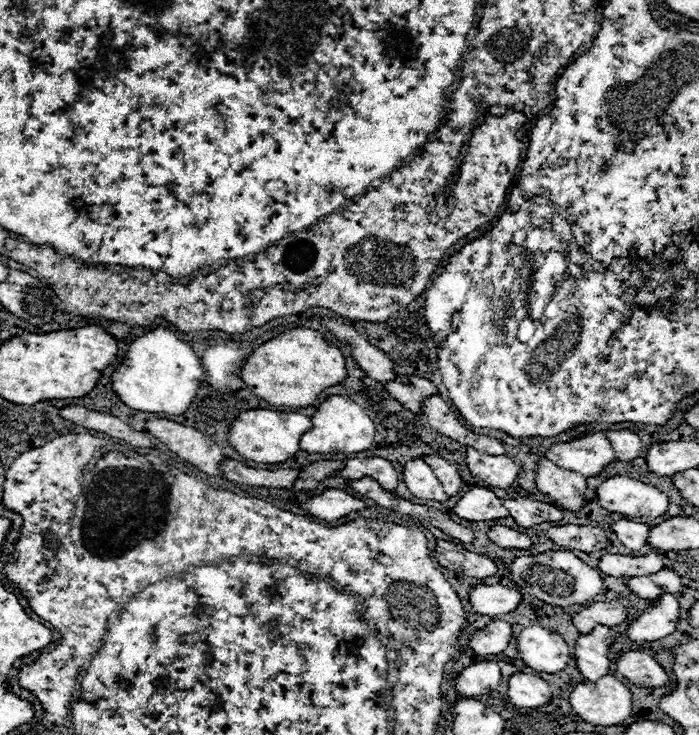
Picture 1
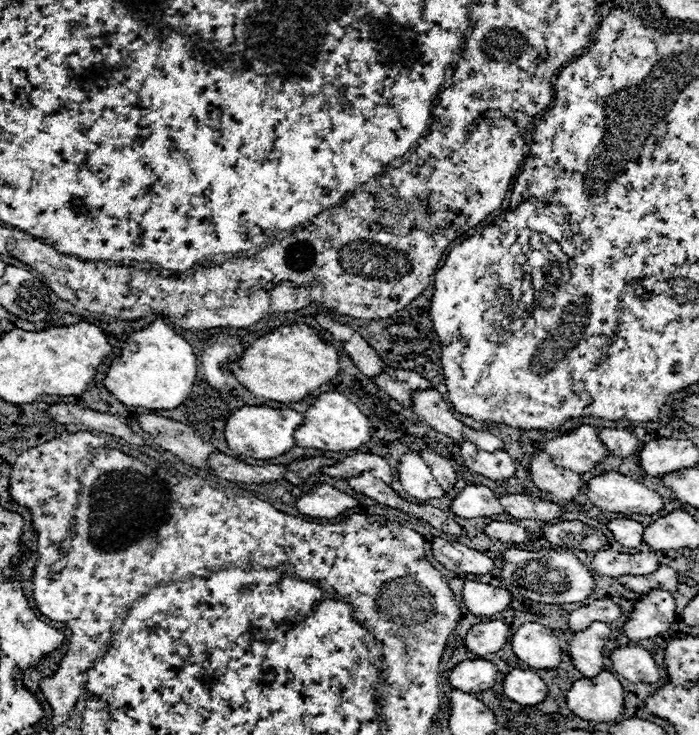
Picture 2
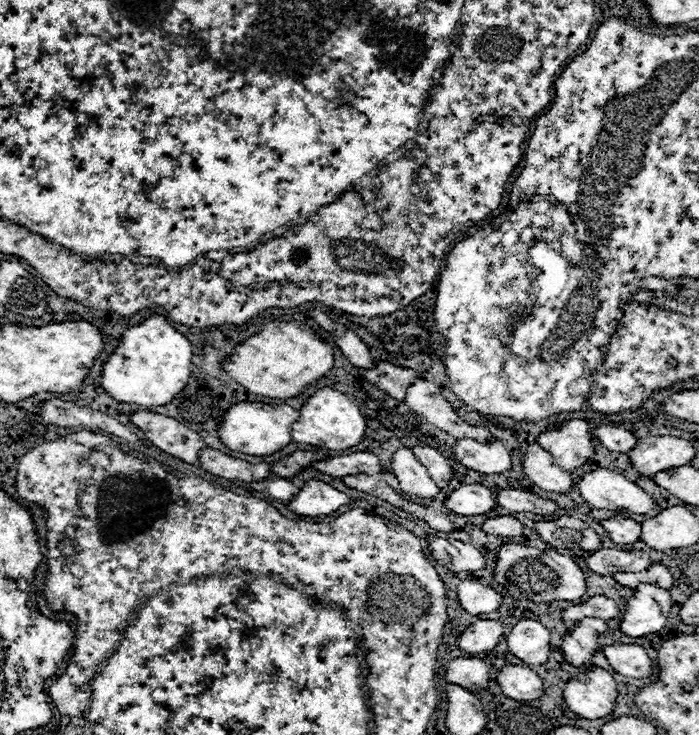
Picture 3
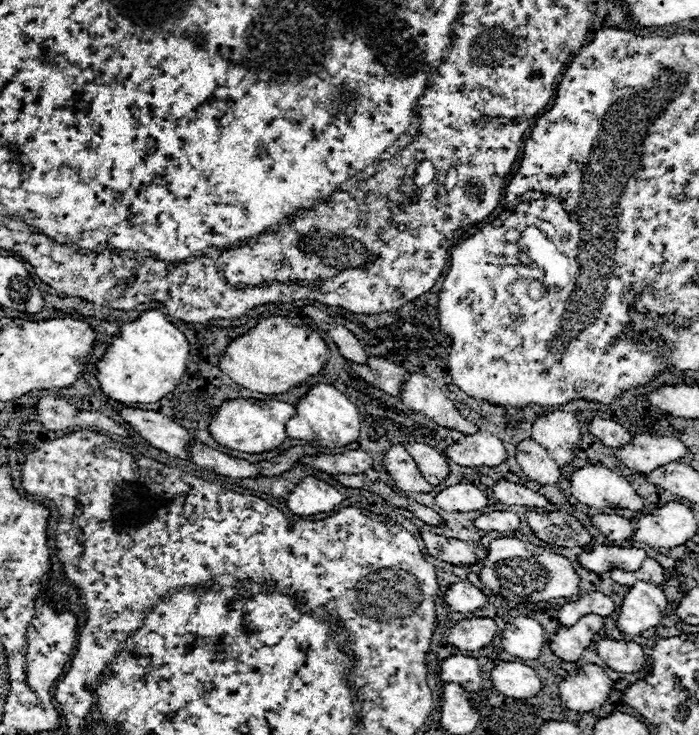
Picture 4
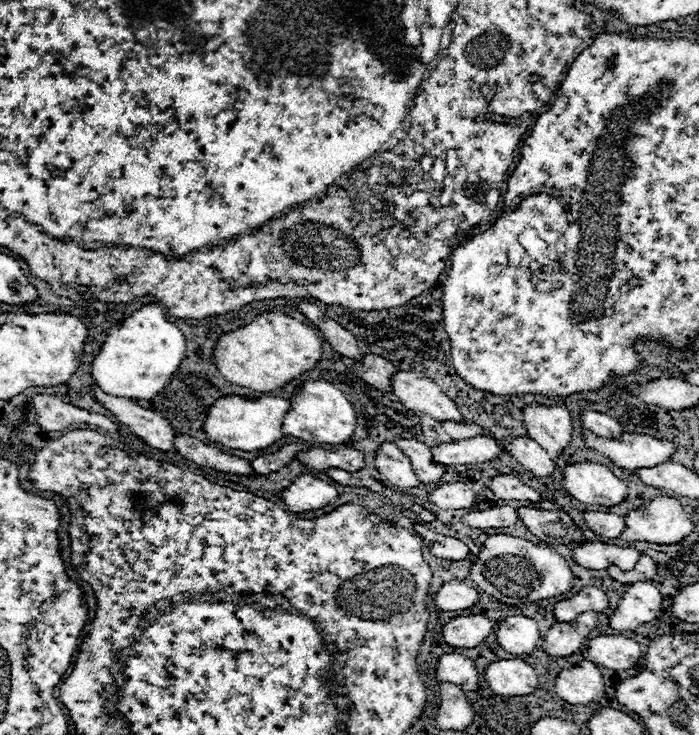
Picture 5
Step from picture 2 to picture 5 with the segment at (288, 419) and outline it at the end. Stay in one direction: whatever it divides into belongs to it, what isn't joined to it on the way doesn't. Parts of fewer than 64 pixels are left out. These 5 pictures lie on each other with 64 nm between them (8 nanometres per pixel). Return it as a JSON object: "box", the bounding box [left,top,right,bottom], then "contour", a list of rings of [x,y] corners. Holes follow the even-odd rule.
{"box":[204,396,290,452],"contour":[[[226,396],[224,400],[220,398],[220,402],[216,402],[216,406],[212,406],[206,422],[204,422],[204,432],[208,434],[210,440],[228,446],[228,448],[236,448],[236,450],[244,450],[244,452],[254,452],[254,450],[262,450],[272,446],[274,442],[278,442],[284,434],[282,434],[282,422],[284,416],[290,410],[290,402],[276,398],[276,396],[262,396],[262,398],[246,398],[246,396]]]}

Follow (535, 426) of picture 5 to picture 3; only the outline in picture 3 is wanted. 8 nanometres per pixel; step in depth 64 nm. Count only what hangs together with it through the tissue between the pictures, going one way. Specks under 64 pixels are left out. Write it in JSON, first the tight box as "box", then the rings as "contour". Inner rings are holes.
{"box":[536,420,596,472],"contour":[[[568,420],[562,428],[542,432],[536,442],[554,456],[558,466],[572,472],[582,468],[596,454],[592,428],[584,420]]]}

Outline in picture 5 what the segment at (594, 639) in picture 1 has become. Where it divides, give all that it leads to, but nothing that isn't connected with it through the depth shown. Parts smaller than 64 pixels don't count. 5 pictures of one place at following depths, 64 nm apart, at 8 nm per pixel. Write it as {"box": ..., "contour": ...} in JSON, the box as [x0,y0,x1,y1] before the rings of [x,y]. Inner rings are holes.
{"box":[542,614,598,658],"contour":[[[580,614],[576,624],[556,622],[542,640],[542,650],[554,658],[566,658],[580,652],[588,634],[598,626],[598,614]]]}

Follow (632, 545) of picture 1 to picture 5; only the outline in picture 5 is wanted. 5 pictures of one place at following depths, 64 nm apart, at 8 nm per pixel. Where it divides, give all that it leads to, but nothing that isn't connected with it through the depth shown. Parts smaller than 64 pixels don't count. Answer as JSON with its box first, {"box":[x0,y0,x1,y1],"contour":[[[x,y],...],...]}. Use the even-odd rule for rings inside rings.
{"box":[584,512,624,538],"contour":[[[584,512],[588,528],[604,538],[618,538],[624,532],[624,516],[606,514],[606,512]]]}

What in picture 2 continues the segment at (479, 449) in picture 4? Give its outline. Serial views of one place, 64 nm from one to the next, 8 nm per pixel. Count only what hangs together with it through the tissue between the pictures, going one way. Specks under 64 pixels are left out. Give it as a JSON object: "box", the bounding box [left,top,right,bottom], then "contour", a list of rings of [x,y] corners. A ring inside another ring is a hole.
{"box":[460,442,516,482],"contour":[[[462,442],[460,446],[460,456],[464,460],[464,466],[476,474],[482,474],[484,478],[492,482],[506,482],[508,478],[514,476],[516,464],[508,456],[508,452],[484,452],[478,450],[476,446]]]}

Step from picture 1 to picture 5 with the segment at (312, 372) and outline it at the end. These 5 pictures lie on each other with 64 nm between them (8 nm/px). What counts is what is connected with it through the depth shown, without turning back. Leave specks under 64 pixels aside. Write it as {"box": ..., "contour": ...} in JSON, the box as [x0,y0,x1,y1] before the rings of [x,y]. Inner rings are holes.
{"box":[214,312,322,392],"contour":[[[274,312],[258,316],[248,326],[222,336],[214,352],[214,364],[228,382],[258,392],[284,388],[288,382],[296,380],[304,372],[314,370],[320,360],[322,338],[316,334],[316,330],[286,314]]]}

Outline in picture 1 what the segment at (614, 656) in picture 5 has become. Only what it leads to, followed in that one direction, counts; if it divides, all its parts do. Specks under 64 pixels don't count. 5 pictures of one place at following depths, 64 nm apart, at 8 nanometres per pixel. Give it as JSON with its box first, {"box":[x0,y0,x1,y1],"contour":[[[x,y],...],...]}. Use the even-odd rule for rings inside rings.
{"box":[616,650,670,690],"contour":[[[640,650],[622,654],[616,660],[616,668],[624,678],[628,678],[630,682],[634,682],[640,688],[652,690],[652,688],[666,686],[670,682],[666,670],[650,654],[640,652]]]}

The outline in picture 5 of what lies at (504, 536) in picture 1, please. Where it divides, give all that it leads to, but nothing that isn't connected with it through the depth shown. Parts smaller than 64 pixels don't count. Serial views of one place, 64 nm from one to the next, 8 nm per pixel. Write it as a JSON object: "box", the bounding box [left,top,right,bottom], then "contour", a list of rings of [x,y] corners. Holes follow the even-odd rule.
{"box":[464,506,518,530],"contour":[[[494,506],[494,508],[470,512],[464,516],[464,524],[472,526],[472,528],[480,528],[480,530],[508,528],[508,526],[514,526],[516,522],[518,522],[518,514],[510,506]]]}

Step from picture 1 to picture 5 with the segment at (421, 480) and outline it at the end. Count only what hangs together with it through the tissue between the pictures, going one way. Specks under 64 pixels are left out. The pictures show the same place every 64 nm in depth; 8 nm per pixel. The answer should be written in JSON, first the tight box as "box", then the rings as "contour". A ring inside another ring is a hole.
{"box":[374,442,422,488],"contour":[[[386,442],[378,448],[374,464],[376,470],[382,472],[382,476],[398,488],[418,488],[422,484],[416,478],[416,472],[412,470],[408,456],[392,442]]]}

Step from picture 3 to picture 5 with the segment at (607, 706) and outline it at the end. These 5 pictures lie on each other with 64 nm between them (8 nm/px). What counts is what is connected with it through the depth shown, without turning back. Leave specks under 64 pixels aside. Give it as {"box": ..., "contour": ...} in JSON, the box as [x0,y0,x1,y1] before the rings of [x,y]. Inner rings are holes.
{"box":[556,662,604,706],"contour":[[[582,662],[560,670],[556,678],[556,694],[572,706],[586,706],[598,702],[604,694],[602,672],[592,662]]]}

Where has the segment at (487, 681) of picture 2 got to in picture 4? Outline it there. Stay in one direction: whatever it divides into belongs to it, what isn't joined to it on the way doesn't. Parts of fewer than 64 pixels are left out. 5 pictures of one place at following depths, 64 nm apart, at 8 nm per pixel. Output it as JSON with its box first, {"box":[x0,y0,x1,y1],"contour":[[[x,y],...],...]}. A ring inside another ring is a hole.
{"box":[442,656,484,692],"contour":[[[450,656],[442,662],[442,680],[456,682],[468,692],[478,692],[484,684],[482,668],[476,658],[470,656]]]}

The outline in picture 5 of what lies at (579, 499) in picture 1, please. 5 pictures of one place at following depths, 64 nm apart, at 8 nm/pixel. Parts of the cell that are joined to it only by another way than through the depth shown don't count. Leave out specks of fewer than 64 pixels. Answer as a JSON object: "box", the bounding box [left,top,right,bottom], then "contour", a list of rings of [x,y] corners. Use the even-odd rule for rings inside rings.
{"box":[500,436,556,478],"contour":[[[522,436],[522,438],[512,438],[508,442],[500,440],[500,444],[512,454],[512,458],[518,464],[522,464],[534,476],[538,476],[538,478],[550,478],[554,474],[554,470],[556,470],[554,460],[532,438]]]}

